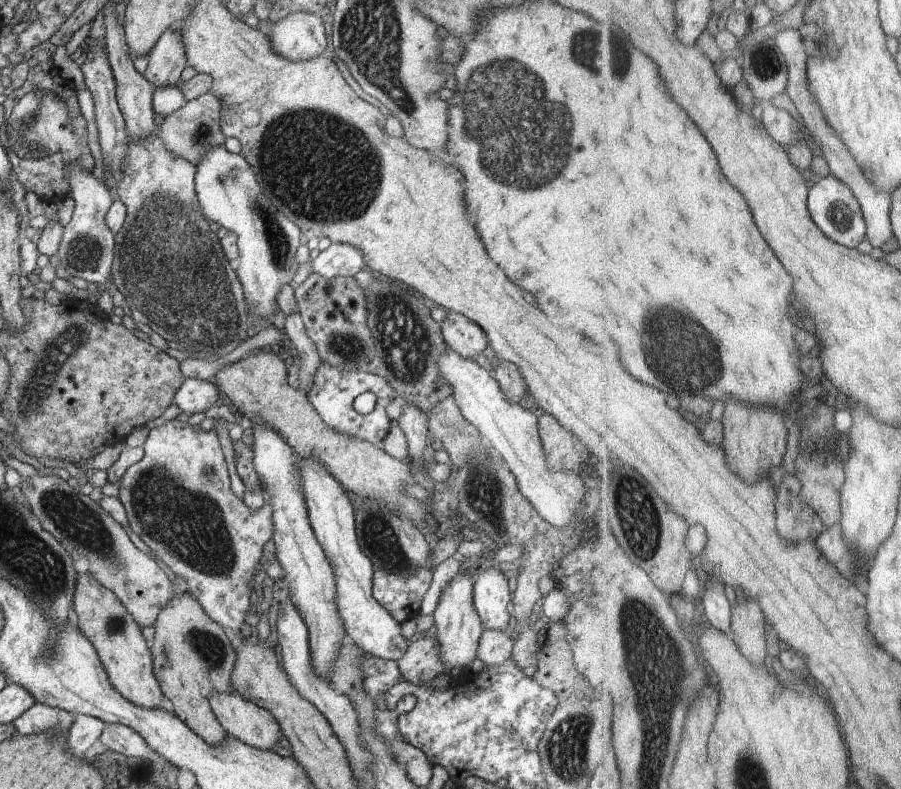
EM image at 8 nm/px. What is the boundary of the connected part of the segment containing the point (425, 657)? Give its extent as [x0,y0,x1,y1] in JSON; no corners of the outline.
[395,638,445,686]

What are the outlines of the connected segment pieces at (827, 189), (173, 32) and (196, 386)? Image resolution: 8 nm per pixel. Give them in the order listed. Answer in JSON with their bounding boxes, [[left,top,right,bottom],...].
[[809,175,869,249],[144,26,187,90],[172,377,219,415]]

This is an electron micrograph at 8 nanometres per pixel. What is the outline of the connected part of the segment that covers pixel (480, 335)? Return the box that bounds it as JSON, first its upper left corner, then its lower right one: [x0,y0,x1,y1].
[440,313,488,358]

